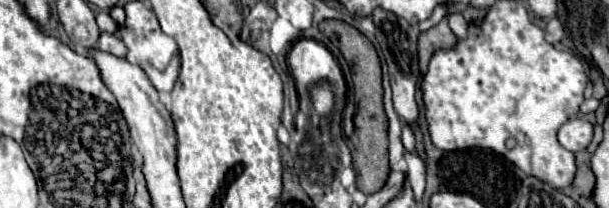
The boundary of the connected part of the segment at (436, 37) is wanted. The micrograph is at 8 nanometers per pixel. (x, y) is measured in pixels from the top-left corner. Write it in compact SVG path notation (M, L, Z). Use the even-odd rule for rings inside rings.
M447 17L441 19L439 25L431 27L429 31L419 35L419 69L422 74L427 73L429 59L433 57L435 51L441 49L453 49L457 45L457 37L451 37L451 29L447 23Z

